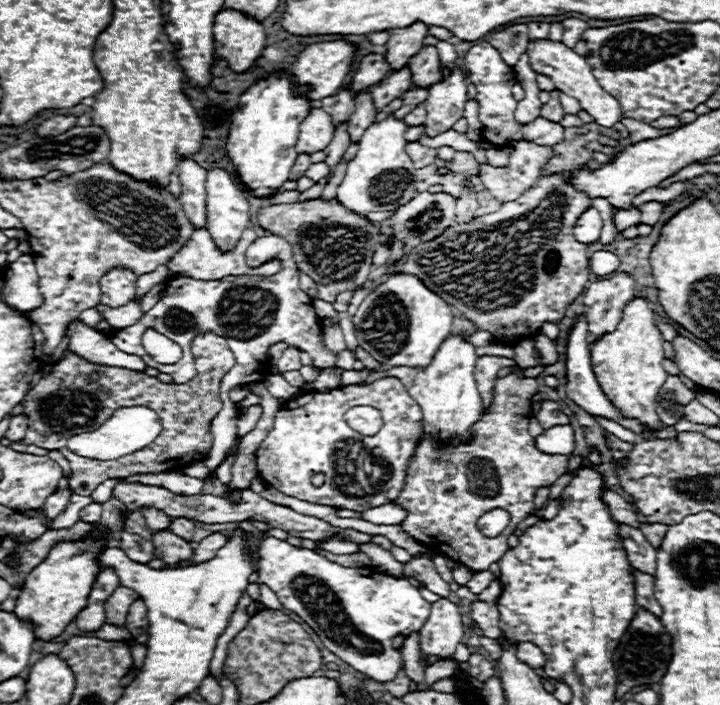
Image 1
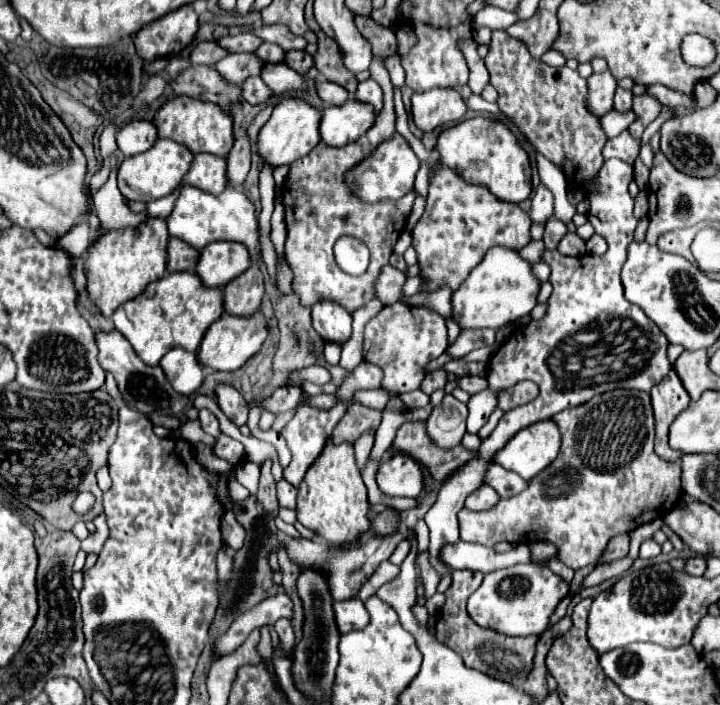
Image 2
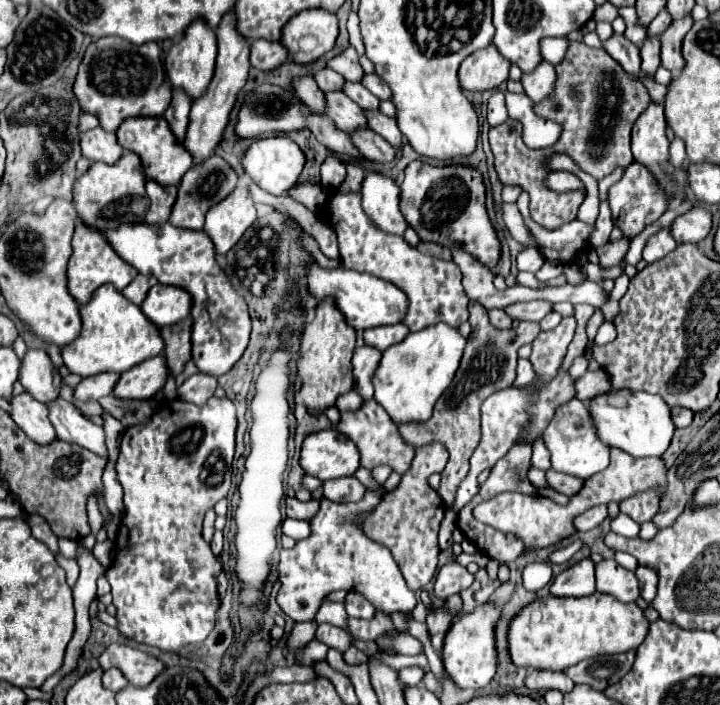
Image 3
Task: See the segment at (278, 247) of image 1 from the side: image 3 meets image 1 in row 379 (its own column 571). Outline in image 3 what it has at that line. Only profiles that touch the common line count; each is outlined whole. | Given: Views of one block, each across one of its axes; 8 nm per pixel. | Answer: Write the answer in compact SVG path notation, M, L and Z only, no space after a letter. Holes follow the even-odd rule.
M558 170L558 172L550 172L548 178L544 180L544 184L548 188L586 188L584 182L572 174L572 172L566 172L566 170ZM522 192L518 198L518 208L524 218L524 224L534 238L536 248L546 260L556 260L564 264L574 264L576 256L590 250L590 236L594 232L594 224L582 222L582 228L578 224L566 224L560 230L544 230L538 224L530 220L528 214L528 192Z

